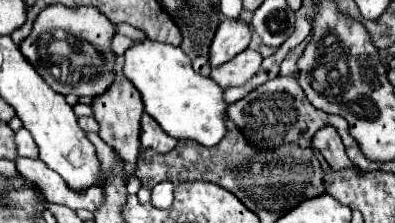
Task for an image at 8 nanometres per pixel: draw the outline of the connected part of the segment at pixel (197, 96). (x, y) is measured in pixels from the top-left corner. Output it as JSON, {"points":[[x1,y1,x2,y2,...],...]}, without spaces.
{"points":[[151,38,133,40,133,44,125,50,123,74,139,90,147,114,153,116,175,140,191,138,203,146,215,146,223,138,223,118,227,116,227,104,221,98,223,90,211,78,199,76,191,68,191,60,181,48]]}

